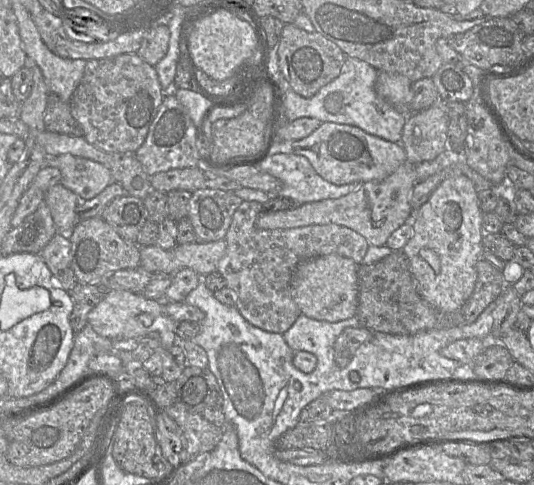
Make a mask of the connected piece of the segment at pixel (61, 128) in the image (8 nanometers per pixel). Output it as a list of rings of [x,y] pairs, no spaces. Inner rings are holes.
[[[49,93],[44,114],[44,126],[47,131],[83,136],[83,129],[73,118],[69,103],[62,101],[58,95]]]

